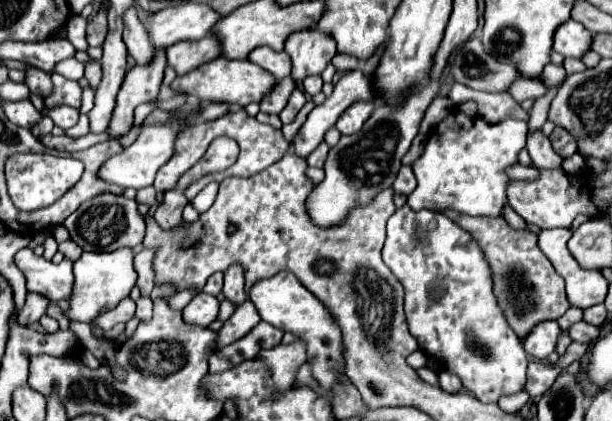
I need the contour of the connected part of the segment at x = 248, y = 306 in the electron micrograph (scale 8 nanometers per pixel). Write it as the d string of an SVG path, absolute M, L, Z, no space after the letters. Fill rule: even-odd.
M245 300L245 304L241 304L233 316L225 322L225 326L219 330L219 348L233 344L235 340L243 338L251 328L255 328L261 322L255 306L251 300Z

